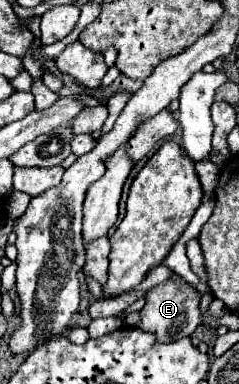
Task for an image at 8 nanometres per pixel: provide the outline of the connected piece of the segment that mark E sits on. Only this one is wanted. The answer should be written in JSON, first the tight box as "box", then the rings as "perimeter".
{"box":[136,276,202,344],"perimeter":[[[174,276],[174,280],[168,280],[146,294],[146,304],[140,310],[140,322],[136,324],[136,328],[154,334],[158,342],[166,344],[180,338],[188,338],[202,324],[202,314],[198,304],[200,304],[198,292],[192,286],[188,286],[180,276]]]}

